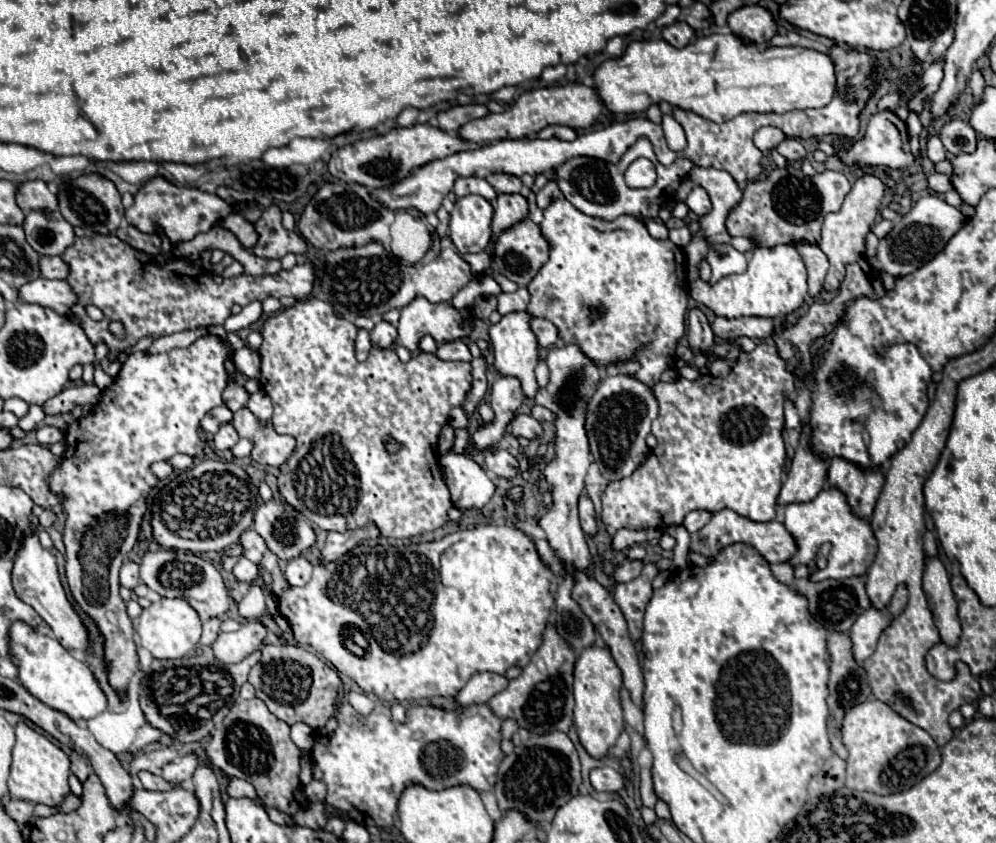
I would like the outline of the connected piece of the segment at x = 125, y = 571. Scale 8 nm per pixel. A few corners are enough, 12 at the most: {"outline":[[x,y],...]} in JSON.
{"outline":[[124,561],[120,585],[134,589],[140,583],[138,565]]}

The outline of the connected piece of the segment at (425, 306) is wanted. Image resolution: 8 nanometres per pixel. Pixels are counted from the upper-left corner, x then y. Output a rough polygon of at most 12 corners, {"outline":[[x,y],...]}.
{"outline":[[416,297],[400,311],[398,345],[416,351],[436,343],[468,339],[474,319],[452,303]]}

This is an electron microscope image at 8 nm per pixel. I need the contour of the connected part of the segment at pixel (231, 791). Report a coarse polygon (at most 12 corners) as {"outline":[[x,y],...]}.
{"outline":[[238,777],[228,781],[230,797],[250,797],[262,803],[256,797],[254,787],[248,781]]}

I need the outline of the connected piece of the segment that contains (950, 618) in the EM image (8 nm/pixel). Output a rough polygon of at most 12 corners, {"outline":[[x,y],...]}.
{"outline":[[938,557],[926,559],[924,593],[940,637],[956,645],[960,621]]}

